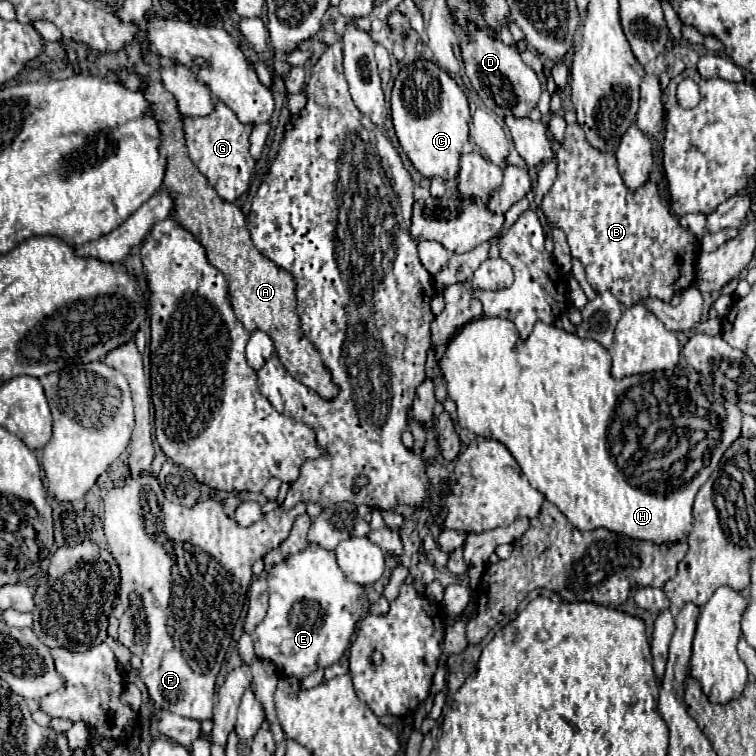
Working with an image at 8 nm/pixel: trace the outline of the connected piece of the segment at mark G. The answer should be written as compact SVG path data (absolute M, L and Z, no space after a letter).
M214 102L214 110L208 116L182 118L182 124L190 160L208 178L208 184L218 192L222 200L234 202L242 192L246 192L256 166L256 160L250 156L252 126L242 124L236 114L222 102Z

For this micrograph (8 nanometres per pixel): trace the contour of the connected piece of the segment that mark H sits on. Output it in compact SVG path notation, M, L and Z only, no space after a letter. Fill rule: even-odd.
M480 316L476 320L470 320L468 324L464 324L460 330L454 332L450 342L446 344L446 352L440 358L438 366L440 366L440 374L442 374L442 378L446 382L448 396L458 406L458 412L456 412L458 424L468 428L470 432L474 432L478 436L494 438L494 440L502 442L510 450L510 454L516 458L516 462L520 464L520 468L522 468L524 476L528 478L528 482L532 484L532 488L540 490L568 518L568 522L574 524L580 530L608 528L608 530L624 534L624 536L652 540L654 544L686 540L688 534L692 532L692 504L694 504L696 492L710 478L714 468L720 464L720 458L730 448L730 444L740 436L740 426L742 426L742 412L740 412L740 408L736 408L734 404L728 404L728 400L724 400L720 396L720 392L716 392L712 388L712 384L708 384L694 368L690 368L690 366L676 366L674 370L668 370L668 372L638 374L638 376L628 376L628 378L616 380L610 374L610 354L608 354L608 350L602 344L598 344L596 340L590 340L590 338L582 340L576 334L570 334L570 332L566 332L562 328L556 328L554 324L544 324L540 320L534 324L534 330L532 330L532 334L526 340L522 340L518 336L516 326L510 320L504 320L504 318L498 318L498 316ZM678 400L692 400L694 406L696 406L696 410L690 412L690 416L694 416L694 420L690 420L692 424L688 424L690 426L688 448L682 448L678 444L680 438L676 438L676 436L668 438L666 442L660 440L662 410L672 410L674 404L678 404Z

